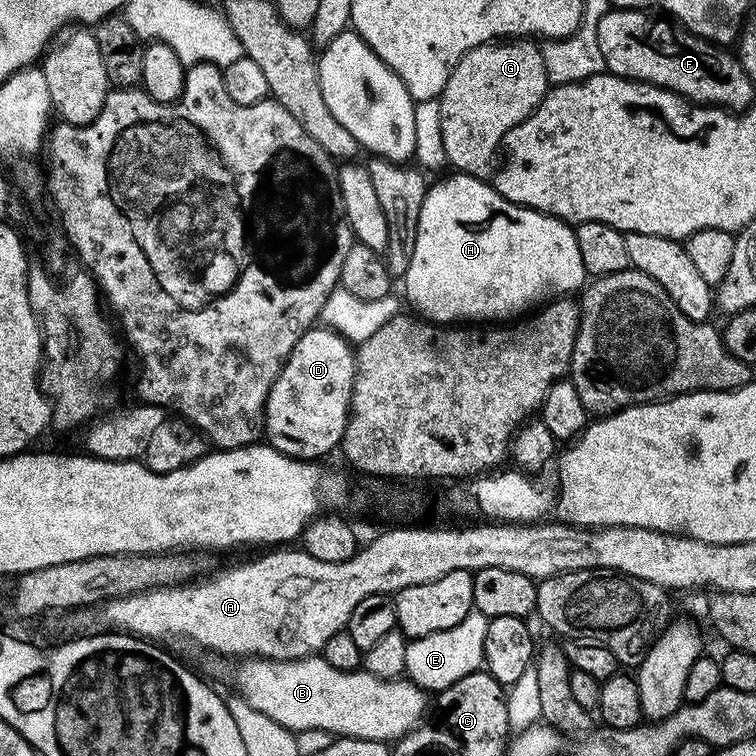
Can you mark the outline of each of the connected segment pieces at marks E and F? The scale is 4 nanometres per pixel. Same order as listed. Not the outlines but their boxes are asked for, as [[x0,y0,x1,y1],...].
[[404,610,489,694],[596,8,754,110]]

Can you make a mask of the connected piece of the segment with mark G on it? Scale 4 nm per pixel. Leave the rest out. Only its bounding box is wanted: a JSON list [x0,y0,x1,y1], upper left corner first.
[438,38,549,177]

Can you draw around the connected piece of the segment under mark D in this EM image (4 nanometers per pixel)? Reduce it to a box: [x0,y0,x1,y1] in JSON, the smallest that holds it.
[264,326,356,461]

